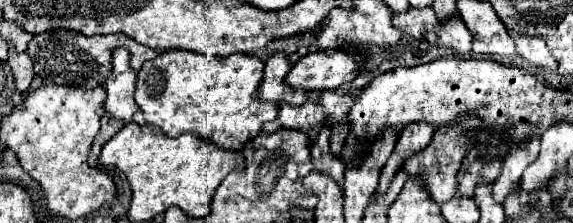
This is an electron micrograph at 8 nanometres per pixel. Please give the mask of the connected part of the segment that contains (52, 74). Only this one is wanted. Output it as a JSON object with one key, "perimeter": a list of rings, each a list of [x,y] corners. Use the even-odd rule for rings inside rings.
{"perimeter":[[[54,29],[40,35],[34,35],[28,43],[28,55],[34,63],[36,75],[42,75],[44,81],[56,83],[56,85],[84,85],[84,87],[96,87],[102,85],[112,69],[112,49],[114,47],[126,47],[130,51],[130,65],[134,71],[140,71],[142,63],[148,59],[154,59],[160,55],[160,51],[150,49],[146,45],[136,43],[134,39],[114,33],[114,35],[92,35],[86,37],[78,31],[70,29]]]}

